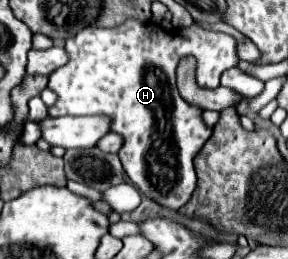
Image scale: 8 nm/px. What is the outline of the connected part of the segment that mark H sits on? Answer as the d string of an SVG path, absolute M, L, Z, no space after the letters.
M128 19L112 29L82 31L80 35L66 41L68 63L50 73L48 87L58 95L56 103L50 107L52 117L60 115L106 115L110 117L110 131L124 137L124 145L118 151L126 175L134 185L160 205L168 209L180 209L192 195L196 187L194 157L202 145L212 135L212 129L204 125L200 113L202 109L188 105L176 89L176 67L182 57L196 57L196 83L206 89L220 85L220 75L240 63L236 53L236 39L222 31L210 31L200 25L192 25L178 31L166 31L154 23L142 23L138 19Z

